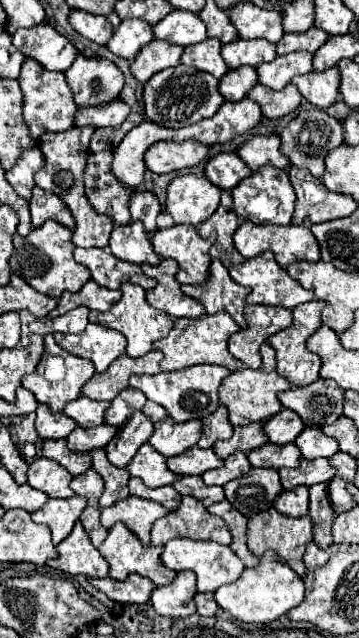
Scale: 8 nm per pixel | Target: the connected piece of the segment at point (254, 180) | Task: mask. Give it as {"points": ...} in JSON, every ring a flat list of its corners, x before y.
{"points":[[267,165,267,167,261,167,259,171,251,173,247,179,243,179,231,191,231,195,233,195,233,211,237,215,243,215,245,219,249,219,249,215,245,213,245,207,247,207,249,199,253,195,257,195,259,191,267,191,269,197,279,199,277,215,271,221,277,223,277,225,289,225,291,215,293,215,293,207,295,207,295,191,291,187,287,171]]}

